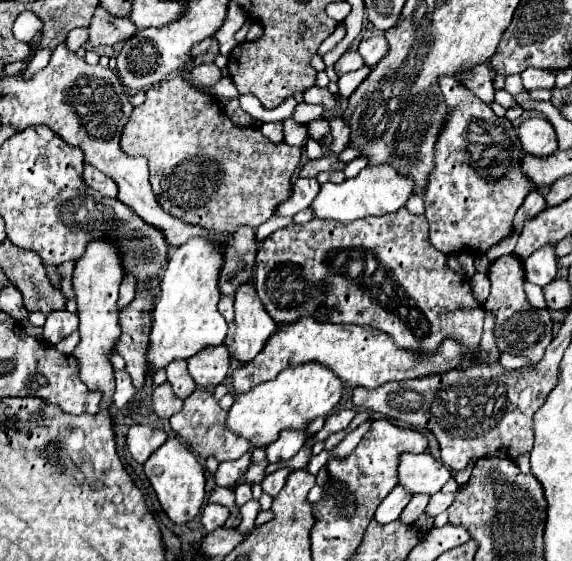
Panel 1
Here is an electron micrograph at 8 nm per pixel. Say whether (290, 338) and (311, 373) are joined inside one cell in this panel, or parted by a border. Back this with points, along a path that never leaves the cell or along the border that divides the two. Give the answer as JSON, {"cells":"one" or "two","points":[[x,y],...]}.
{"cells":"two","points":[[255,386],[276,378],[286,368],[307,364],[308,362],[317,362],[322,364],[322,366],[327,366],[345,382],[346,386]]}

